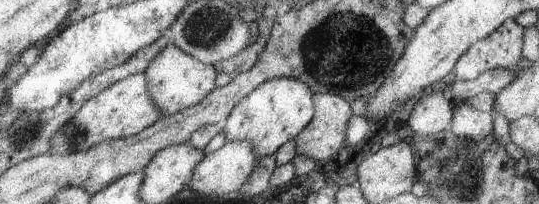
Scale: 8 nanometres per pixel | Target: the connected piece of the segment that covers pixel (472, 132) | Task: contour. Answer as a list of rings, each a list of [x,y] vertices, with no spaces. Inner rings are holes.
[[[468,102],[455,103],[455,112],[449,134],[475,142],[484,141],[494,133],[491,112],[475,110]]]

